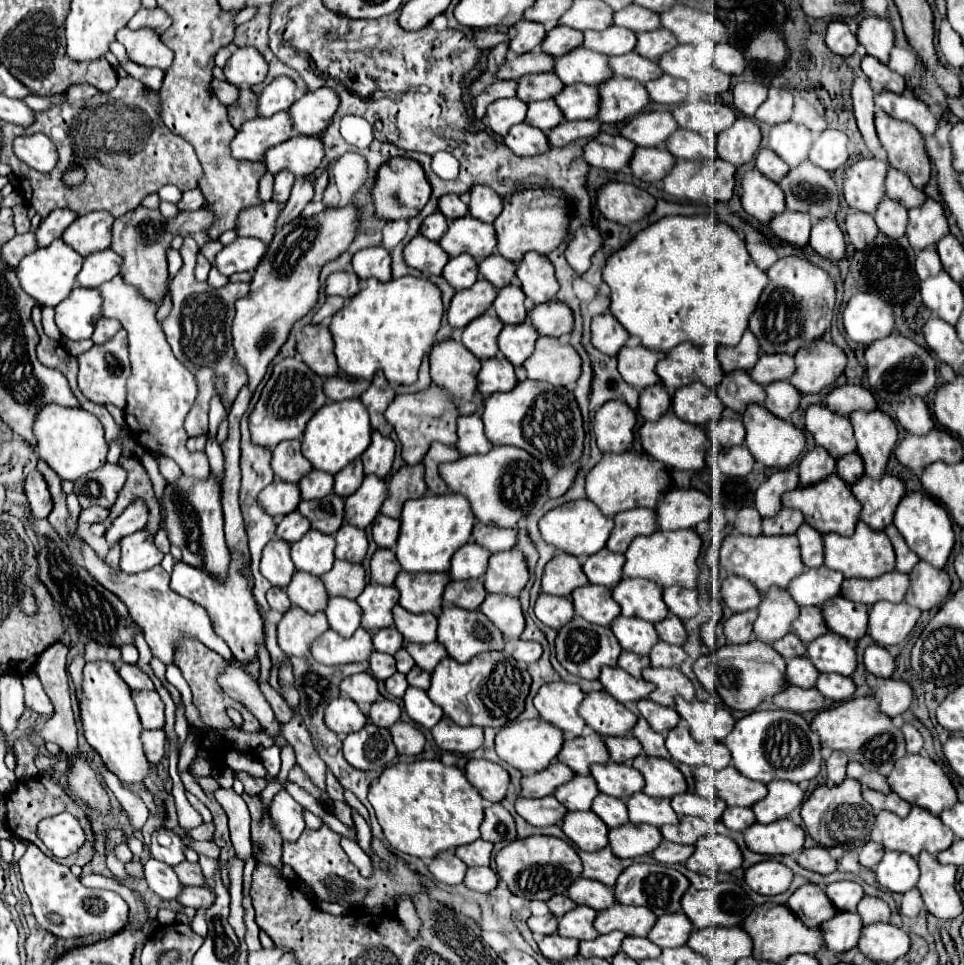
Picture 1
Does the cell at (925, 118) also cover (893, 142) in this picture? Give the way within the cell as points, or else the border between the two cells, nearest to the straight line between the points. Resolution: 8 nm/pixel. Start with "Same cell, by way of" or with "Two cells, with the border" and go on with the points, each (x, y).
Two cells, with the border (876, 109), (884, 110), (892, 118), (905, 120), (913, 124), (925, 139)

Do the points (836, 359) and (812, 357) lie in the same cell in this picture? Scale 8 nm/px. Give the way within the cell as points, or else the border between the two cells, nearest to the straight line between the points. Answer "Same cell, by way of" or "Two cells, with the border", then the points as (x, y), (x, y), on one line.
Same cell, by way of (824, 360)

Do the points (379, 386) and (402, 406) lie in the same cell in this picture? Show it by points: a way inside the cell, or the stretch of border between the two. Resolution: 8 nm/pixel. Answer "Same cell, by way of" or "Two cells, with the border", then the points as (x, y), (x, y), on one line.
Two cells, with the border (393, 430), (393, 426), (386, 420), (384, 412), (386, 411), (386, 408), (388, 408), (388, 406), (394, 401), (394, 398), (397, 396), (398, 391)

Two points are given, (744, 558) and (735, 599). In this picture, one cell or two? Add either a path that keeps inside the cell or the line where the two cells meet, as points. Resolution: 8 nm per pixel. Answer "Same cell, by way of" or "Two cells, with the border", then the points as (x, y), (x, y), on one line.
Two cells, with the border (732, 574), (750, 580), (762, 595)

